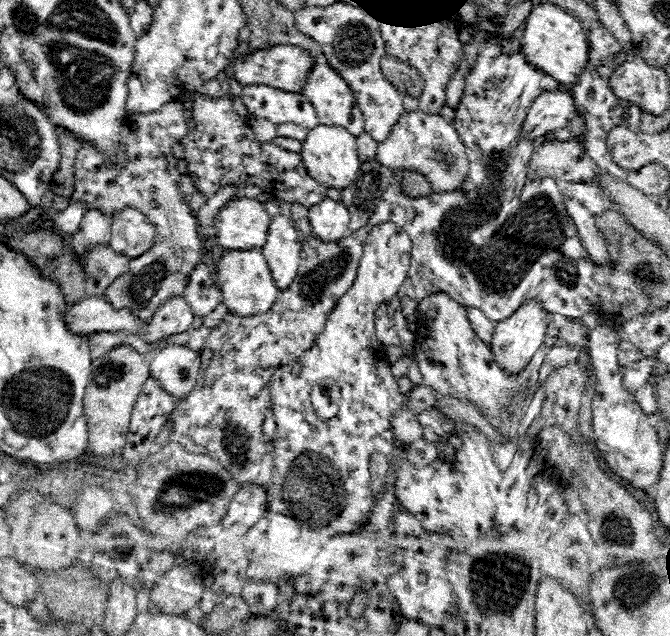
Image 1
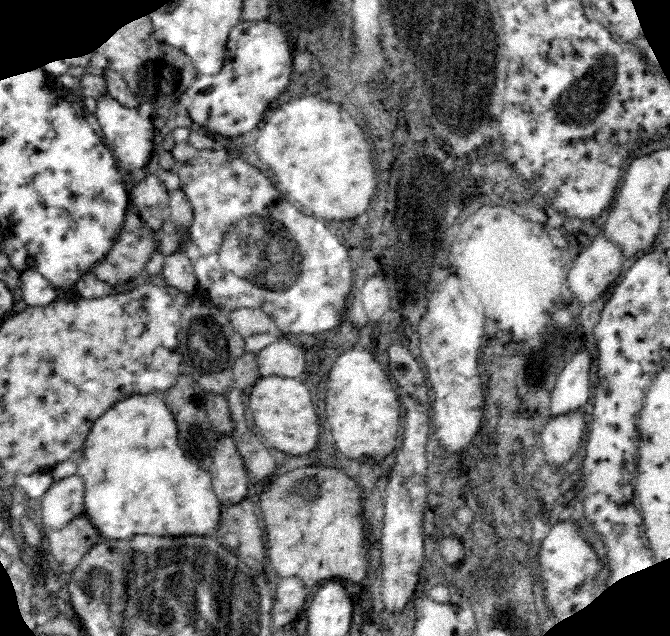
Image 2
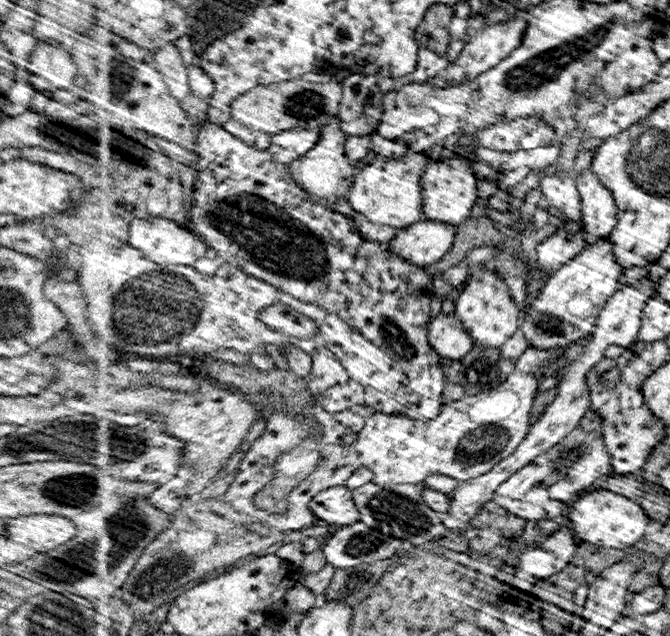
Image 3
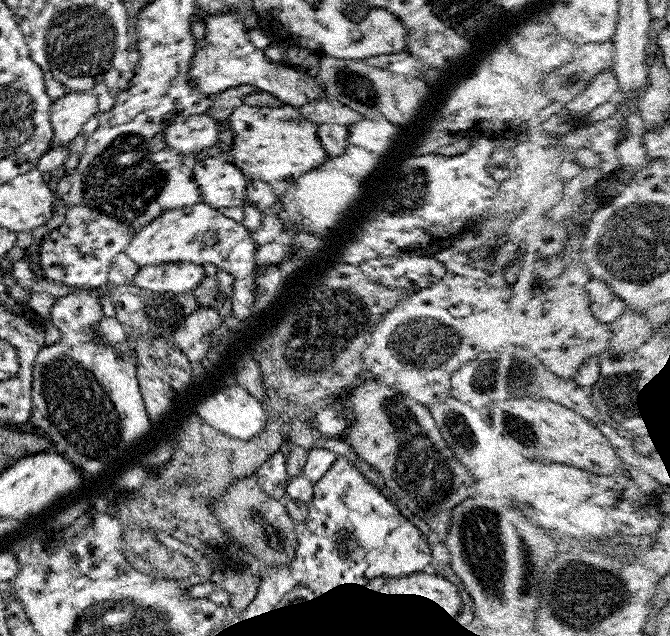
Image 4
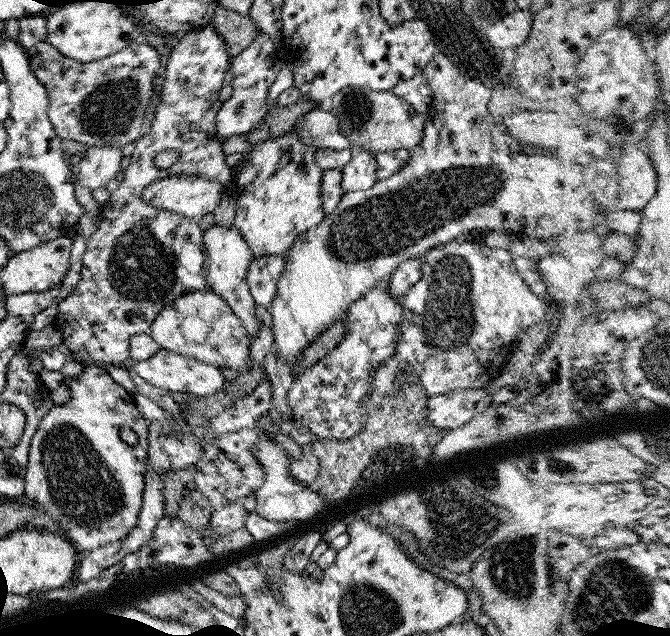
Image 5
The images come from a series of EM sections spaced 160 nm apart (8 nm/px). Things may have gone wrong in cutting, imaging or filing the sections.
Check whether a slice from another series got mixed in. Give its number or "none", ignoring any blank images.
2

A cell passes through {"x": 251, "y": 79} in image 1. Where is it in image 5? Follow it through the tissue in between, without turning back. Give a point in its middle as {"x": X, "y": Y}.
{"x": 99, "y": 166}

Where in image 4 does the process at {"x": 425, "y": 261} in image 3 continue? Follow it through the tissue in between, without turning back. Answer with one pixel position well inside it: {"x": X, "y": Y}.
{"x": 221, "y": 185}

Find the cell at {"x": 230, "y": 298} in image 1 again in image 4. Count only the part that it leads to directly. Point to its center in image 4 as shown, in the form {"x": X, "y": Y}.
{"x": 271, "y": 145}

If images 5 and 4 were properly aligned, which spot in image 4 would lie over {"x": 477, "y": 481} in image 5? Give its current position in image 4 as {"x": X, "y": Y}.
{"x": 442, "y": 420}

